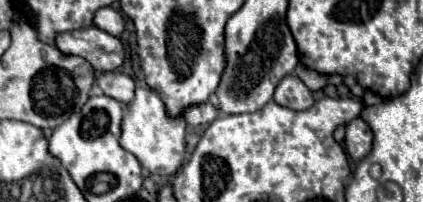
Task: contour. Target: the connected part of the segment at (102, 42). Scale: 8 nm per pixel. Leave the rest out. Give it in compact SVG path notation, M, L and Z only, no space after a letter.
M96 26L60 34L56 38L56 48L64 54L82 56L92 64L96 72L114 72L126 60L124 44L120 42L120 38Z

